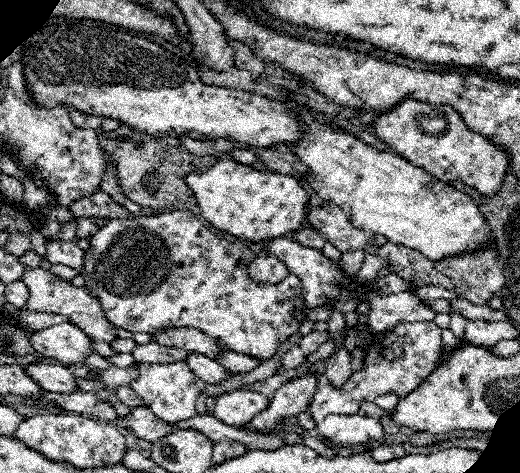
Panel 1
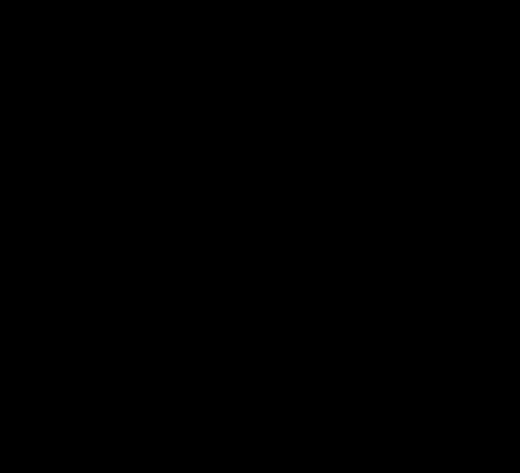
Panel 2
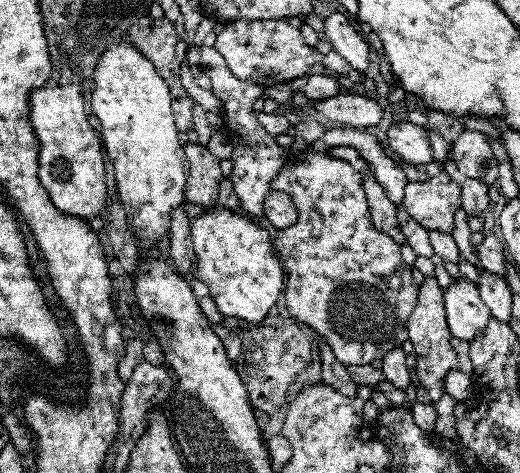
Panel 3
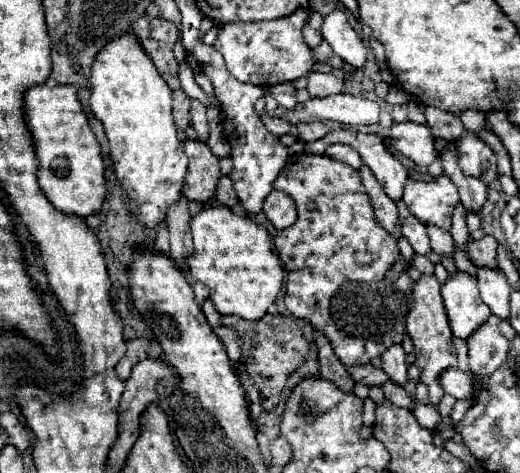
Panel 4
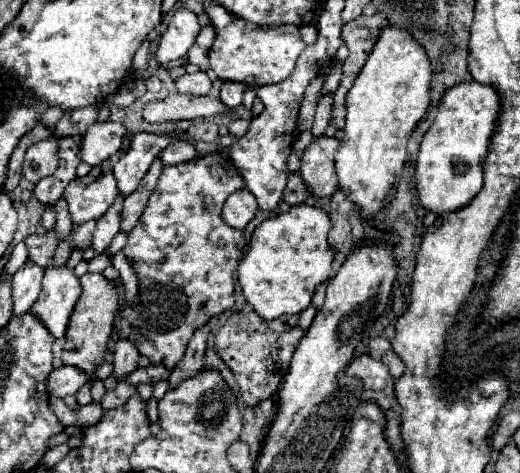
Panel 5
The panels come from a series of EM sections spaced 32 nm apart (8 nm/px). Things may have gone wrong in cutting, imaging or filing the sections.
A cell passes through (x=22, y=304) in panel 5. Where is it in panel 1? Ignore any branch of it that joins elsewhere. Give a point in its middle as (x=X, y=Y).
(x=52, y=378)

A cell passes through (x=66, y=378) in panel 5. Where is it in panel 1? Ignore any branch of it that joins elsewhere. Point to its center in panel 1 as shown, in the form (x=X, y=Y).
(x=16, y=293)

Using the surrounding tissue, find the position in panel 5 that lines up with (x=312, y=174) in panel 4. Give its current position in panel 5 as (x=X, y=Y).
(x=207, y=174)

